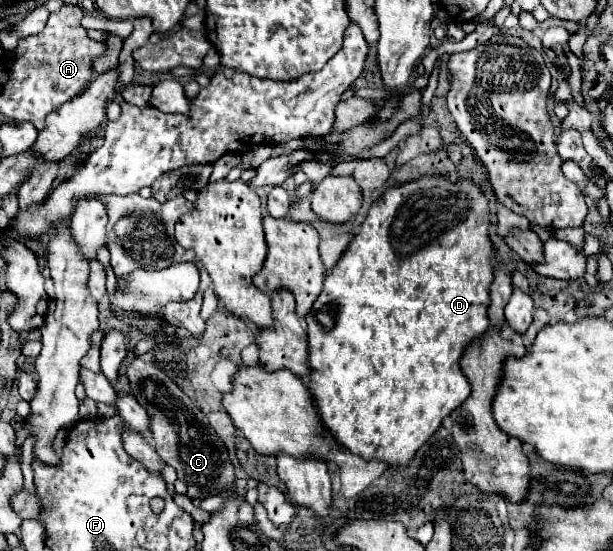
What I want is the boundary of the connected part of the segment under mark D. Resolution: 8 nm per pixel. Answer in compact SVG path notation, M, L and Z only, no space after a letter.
M421 177L413 183L389 187L379 201L369 209L367 219L363 221L359 233L349 243L347 251L327 275L325 285L311 311L307 313L307 341L309 341L309 381L307 389L315 399L315 409L319 413L321 423L335 441L345 447L349 453L363 457L365 461L377 459L391 467L405 469L411 463L411 457L425 445L425 441L435 435L441 427L443 417L447 417L453 409L457 409L467 397L471 387L463 373L459 373L459 353L463 353L463 345L471 341L471 337L479 337L483 329L489 329L487 307L489 307L489 285L493 281L493 255L495 249L489 241L489 217L487 217L487 197L471 183L457 181L451 183L447 177Z

